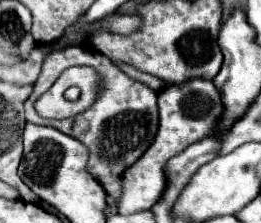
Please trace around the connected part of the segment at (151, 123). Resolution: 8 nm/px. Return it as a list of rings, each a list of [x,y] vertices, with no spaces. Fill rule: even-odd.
[[[71,46],[71,48],[65,48],[65,50],[51,52],[47,56],[47,60],[43,62],[41,76],[35,82],[33,94],[25,102],[25,118],[27,118],[27,122],[53,126],[59,132],[69,134],[69,136],[77,138],[79,142],[85,142],[85,146],[91,152],[89,172],[95,176],[95,180],[105,188],[105,192],[109,196],[119,200],[123,170],[129,168],[151,146],[151,142],[153,142],[153,138],[157,134],[157,126],[159,126],[157,92],[151,90],[147,84],[131,80],[115,64],[111,64],[111,60],[107,56],[99,54],[97,50],[85,48],[85,46]],[[75,64],[91,66],[99,74],[99,96],[97,96],[97,100],[93,102],[93,106],[89,110],[77,114],[75,118],[67,118],[67,120],[47,120],[47,118],[41,118],[35,112],[37,98],[43,92],[49,90],[53,80],[59,78],[59,68],[61,66],[75,66]]]

